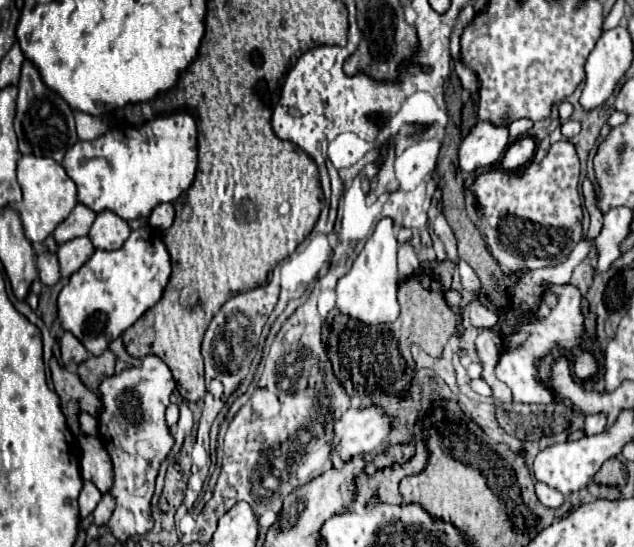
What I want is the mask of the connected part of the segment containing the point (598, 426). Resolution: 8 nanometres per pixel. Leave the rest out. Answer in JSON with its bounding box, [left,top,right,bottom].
[584,414,606,436]

